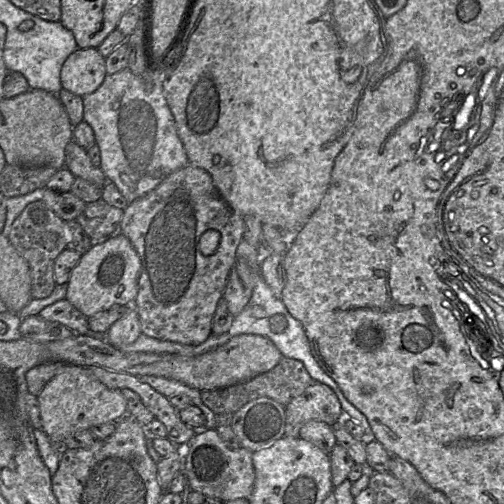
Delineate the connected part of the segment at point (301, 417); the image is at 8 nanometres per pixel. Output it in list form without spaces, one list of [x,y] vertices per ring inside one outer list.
[[[314,381],[285,406],[284,436],[300,438],[300,429],[308,421],[315,420],[335,426],[342,423],[344,417],[341,404],[333,390]]]

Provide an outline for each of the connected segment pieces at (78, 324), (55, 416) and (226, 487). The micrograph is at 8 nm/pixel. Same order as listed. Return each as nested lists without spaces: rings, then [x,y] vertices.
[[[65,298],[45,307],[38,316],[47,321],[58,322],[75,334],[87,335],[90,331],[88,318]]]
[[[66,364],[37,395],[41,430],[54,445],[64,445],[71,434],[95,426],[118,421],[127,414],[127,402],[120,390],[109,389],[88,367]]]
[[[215,428],[194,430],[197,430],[196,434],[185,448],[182,448],[183,468],[180,471],[186,476],[191,491],[220,499],[223,502],[249,499],[255,483],[253,452],[243,447],[230,448],[221,439]]]

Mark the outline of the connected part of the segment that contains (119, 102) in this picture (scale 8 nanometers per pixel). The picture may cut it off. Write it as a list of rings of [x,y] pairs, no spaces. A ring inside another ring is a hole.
[[[147,62],[145,64],[146,71],[143,74],[137,75],[134,74],[128,67],[123,70],[116,72],[114,74],[107,74],[103,83],[99,88],[91,94],[83,96],[83,121],[88,123],[95,135],[96,145],[99,147],[101,154],[101,164],[100,169],[104,172],[108,182],[113,182],[120,193],[125,197],[128,204],[139,199],[153,189],[155,189],[164,179],[175,171],[186,167],[189,164],[189,160],[184,148],[184,145],[177,133],[177,128],[173,114],[167,104],[167,101],[163,94],[163,72],[166,72],[166,65],[156,63],[156,62]]]

